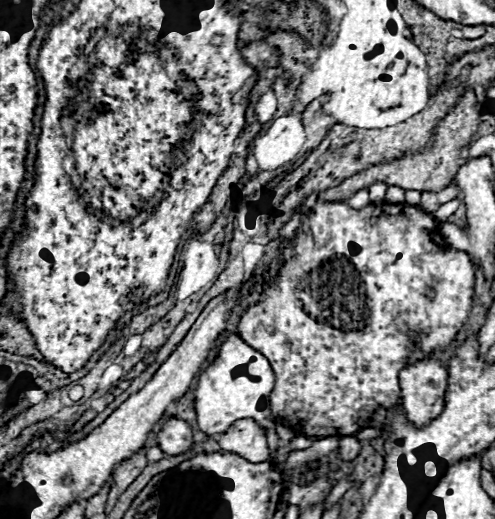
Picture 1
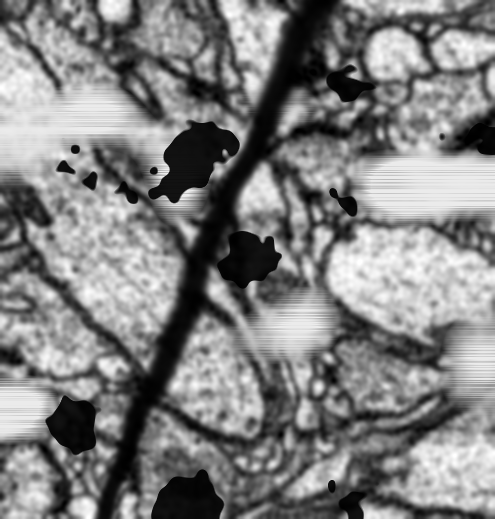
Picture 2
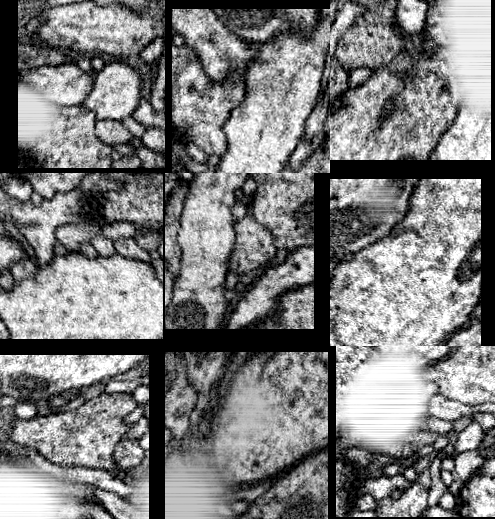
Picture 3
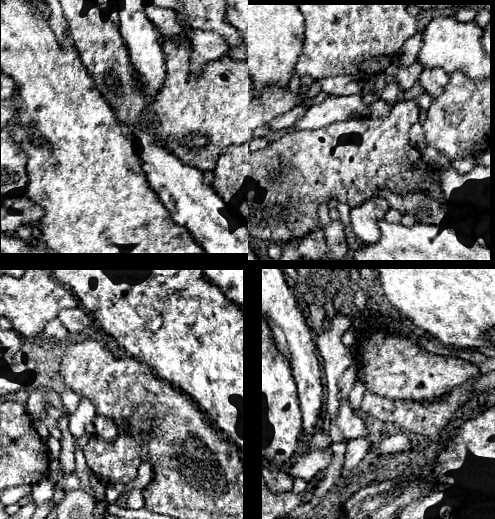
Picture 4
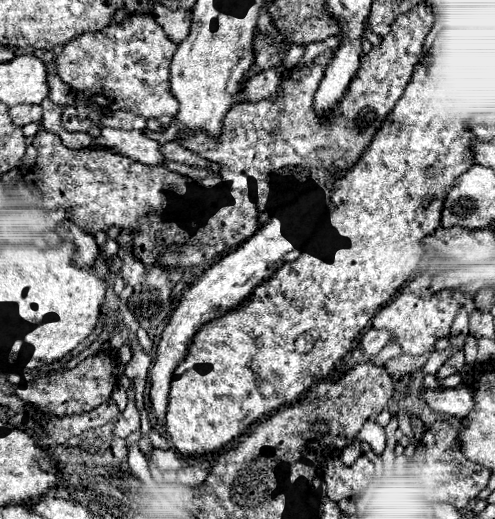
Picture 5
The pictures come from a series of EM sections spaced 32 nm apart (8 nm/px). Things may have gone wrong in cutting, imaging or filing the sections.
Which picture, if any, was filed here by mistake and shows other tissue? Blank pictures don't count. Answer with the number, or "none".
1

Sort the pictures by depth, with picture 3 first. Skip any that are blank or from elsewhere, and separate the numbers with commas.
3, 2, 5, 4

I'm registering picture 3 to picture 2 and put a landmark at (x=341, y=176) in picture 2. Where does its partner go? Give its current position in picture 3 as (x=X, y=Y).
(x=136, y=212)

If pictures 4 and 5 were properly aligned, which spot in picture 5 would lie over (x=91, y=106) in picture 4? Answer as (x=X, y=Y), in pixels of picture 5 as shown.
(x=388, y=140)

